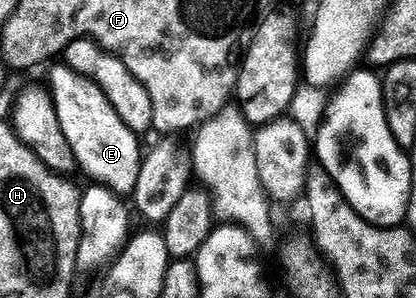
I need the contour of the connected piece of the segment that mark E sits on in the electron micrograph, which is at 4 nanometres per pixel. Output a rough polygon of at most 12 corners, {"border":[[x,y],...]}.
{"border":[[49,73],[73,160],[118,195],[137,187],[138,134],[91,79]]}

